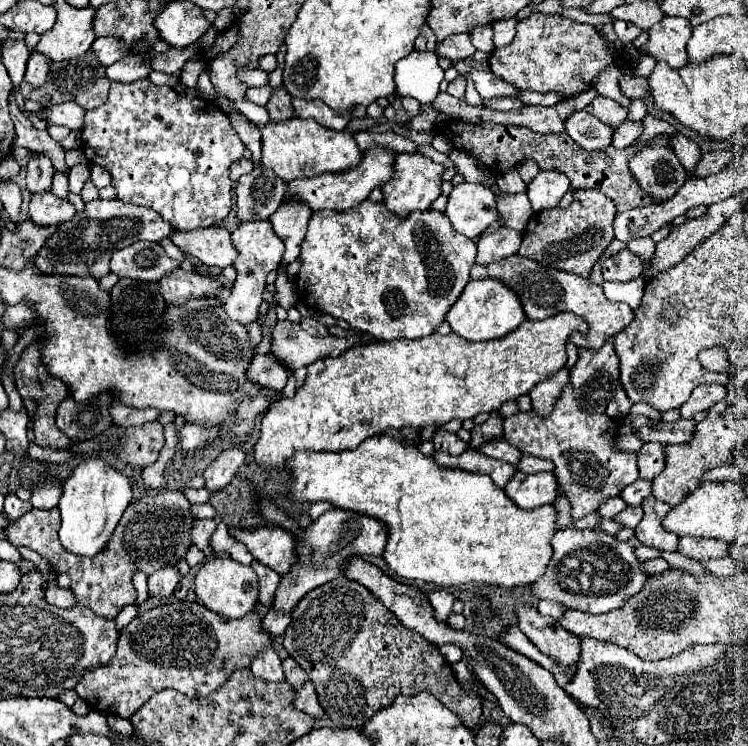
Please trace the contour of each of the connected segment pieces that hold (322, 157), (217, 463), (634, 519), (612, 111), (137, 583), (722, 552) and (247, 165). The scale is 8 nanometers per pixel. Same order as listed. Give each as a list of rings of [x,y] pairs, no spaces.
[[[291,118],[287,122],[267,122],[259,126],[263,142],[263,168],[271,168],[285,182],[297,178],[311,178],[321,172],[343,172],[361,162],[361,150],[353,136],[345,130],[329,130],[317,124],[313,118]]]
[[[243,446],[225,448],[203,472],[205,476],[205,488],[207,490],[221,490],[239,470],[241,464],[247,460],[247,450]]]
[[[629,506],[627,510],[623,510],[619,516],[615,516],[615,520],[627,528],[635,528],[643,518],[643,508],[641,506]]]
[[[597,96],[587,108],[585,108],[589,114],[597,116],[603,124],[609,124],[609,128],[619,128],[625,120],[627,120],[627,110],[617,104],[615,100],[611,98],[605,98],[605,96]]]
[[[135,570],[135,574],[133,574],[133,586],[135,586],[137,594],[139,594],[139,598],[137,598],[135,604],[141,606],[145,602],[145,598],[147,598],[147,576],[145,576],[143,570]]]
[[[685,536],[685,538],[679,538],[677,550],[687,558],[693,558],[697,562],[707,562],[707,560],[715,560],[715,558],[725,558],[729,552],[729,546],[727,546],[727,542],[715,540],[715,538]]]
[[[241,158],[241,160],[237,160],[237,162],[231,164],[231,174],[229,174],[229,176],[231,176],[233,182],[237,182],[239,176],[243,176],[243,174],[247,174],[247,172],[251,172],[251,170],[253,170],[253,162]]]

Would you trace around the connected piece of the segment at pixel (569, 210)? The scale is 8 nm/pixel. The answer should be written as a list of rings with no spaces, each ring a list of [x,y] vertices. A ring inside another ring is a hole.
[[[575,190],[575,200],[567,208],[557,206],[533,214],[523,232],[519,254],[537,260],[543,266],[551,266],[587,278],[601,252],[613,240],[615,212],[615,204],[605,194],[597,190]]]

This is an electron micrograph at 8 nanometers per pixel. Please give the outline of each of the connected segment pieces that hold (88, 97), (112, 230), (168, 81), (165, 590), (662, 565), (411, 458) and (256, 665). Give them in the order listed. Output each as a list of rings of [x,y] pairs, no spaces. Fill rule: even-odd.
[[[101,78],[101,80],[97,80],[89,90],[85,90],[83,94],[79,94],[77,98],[75,98],[75,102],[77,104],[81,104],[85,110],[93,110],[93,108],[97,108],[97,106],[101,106],[101,104],[105,104],[105,100],[109,98],[109,78]]]
[[[97,198],[93,202],[85,202],[85,210],[77,212],[73,220],[61,224],[49,240],[45,240],[41,252],[33,262],[39,272],[45,274],[61,274],[61,276],[93,276],[95,280],[109,274],[109,256],[125,248],[137,240],[159,242],[167,238],[171,226],[163,222],[157,212],[143,206],[125,204],[121,200],[103,200]]]
[[[151,72],[149,74],[149,82],[155,84],[155,86],[177,86],[179,84],[179,76],[169,76],[169,74],[163,74],[163,72]]]
[[[159,568],[149,576],[149,596],[157,598],[167,598],[175,590],[181,574],[179,568]]]
[[[654,558],[643,562],[643,569],[649,570],[649,574],[663,574],[671,566],[663,558]]]
[[[373,436],[355,450],[343,452],[297,452],[289,462],[293,468],[291,498],[293,500],[327,500],[337,508],[353,510],[379,518],[389,528],[385,562],[393,572],[409,580],[421,580],[437,586],[461,584],[495,584],[495,586],[531,586],[545,574],[553,556],[549,538],[557,532],[557,508],[543,504],[541,508],[523,510],[513,504],[501,488],[485,474],[469,474],[465,470],[449,470],[437,466],[431,456],[423,456],[417,448],[405,448],[389,436]]]
[[[271,648],[253,660],[251,672],[265,682],[285,682],[285,672],[283,672],[283,666],[281,666],[281,658]]]

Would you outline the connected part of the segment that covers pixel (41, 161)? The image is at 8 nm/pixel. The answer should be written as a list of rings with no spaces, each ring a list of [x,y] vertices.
[[[35,156],[27,162],[27,190],[31,194],[41,194],[51,190],[51,178],[55,168],[47,156]]]

